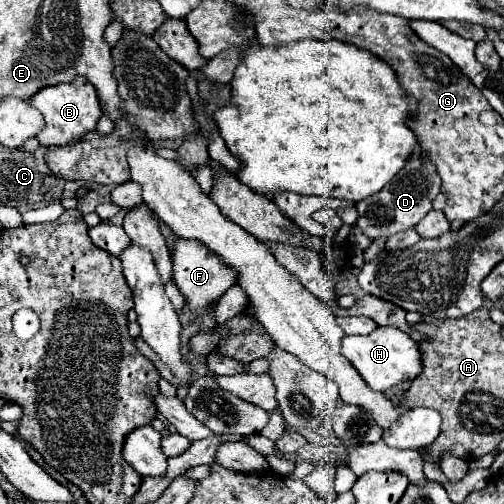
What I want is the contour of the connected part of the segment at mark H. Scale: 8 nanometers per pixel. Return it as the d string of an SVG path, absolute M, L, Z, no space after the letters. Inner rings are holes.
M379 326L367 336L345 336L341 340L341 354L353 364L359 376L375 390L383 392L399 382L413 382L413 378L423 370L421 350L419 346L399 328L393 326Z

